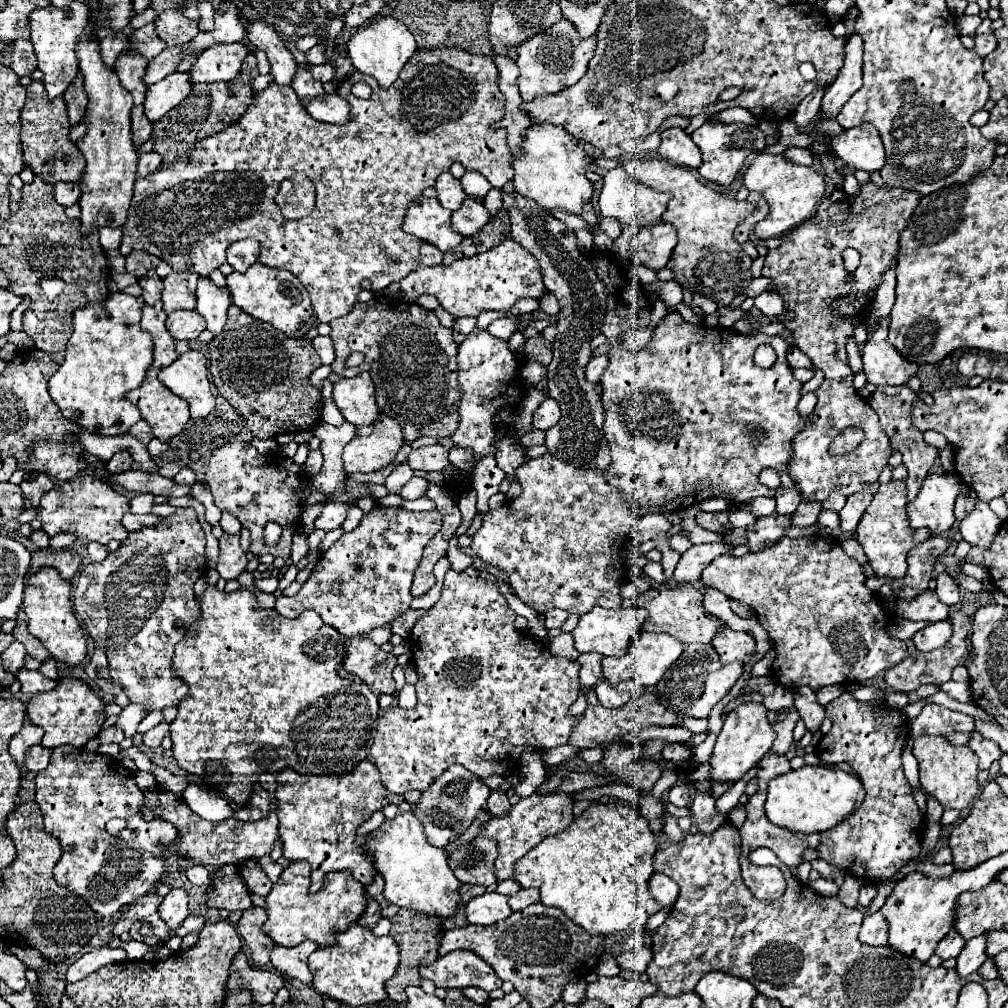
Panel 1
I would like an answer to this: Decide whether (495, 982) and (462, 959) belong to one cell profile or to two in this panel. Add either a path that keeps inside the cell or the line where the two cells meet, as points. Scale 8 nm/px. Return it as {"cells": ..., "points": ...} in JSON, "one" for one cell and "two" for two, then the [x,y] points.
{"cells":"one","points":[[460,970]]}

